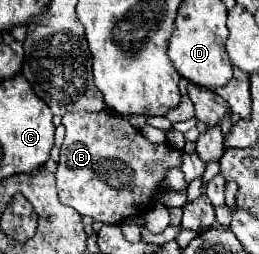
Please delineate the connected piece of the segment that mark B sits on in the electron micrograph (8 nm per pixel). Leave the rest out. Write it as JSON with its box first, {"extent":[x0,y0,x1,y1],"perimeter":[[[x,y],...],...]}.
{"extent":[57,109,181,225],"perimeter":[[[105,109],[99,113],[65,113],[63,125],[67,129],[65,141],[61,145],[61,159],[57,167],[57,189],[63,205],[73,207],[81,215],[89,215],[105,225],[119,225],[125,219],[135,219],[143,213],[147,203],[157,199],[155,189],[165,179],[169,167],[181,165],[181,151],[169,145],[149,143],[139,129],[121,119],[119,115],[109,115]]]}

